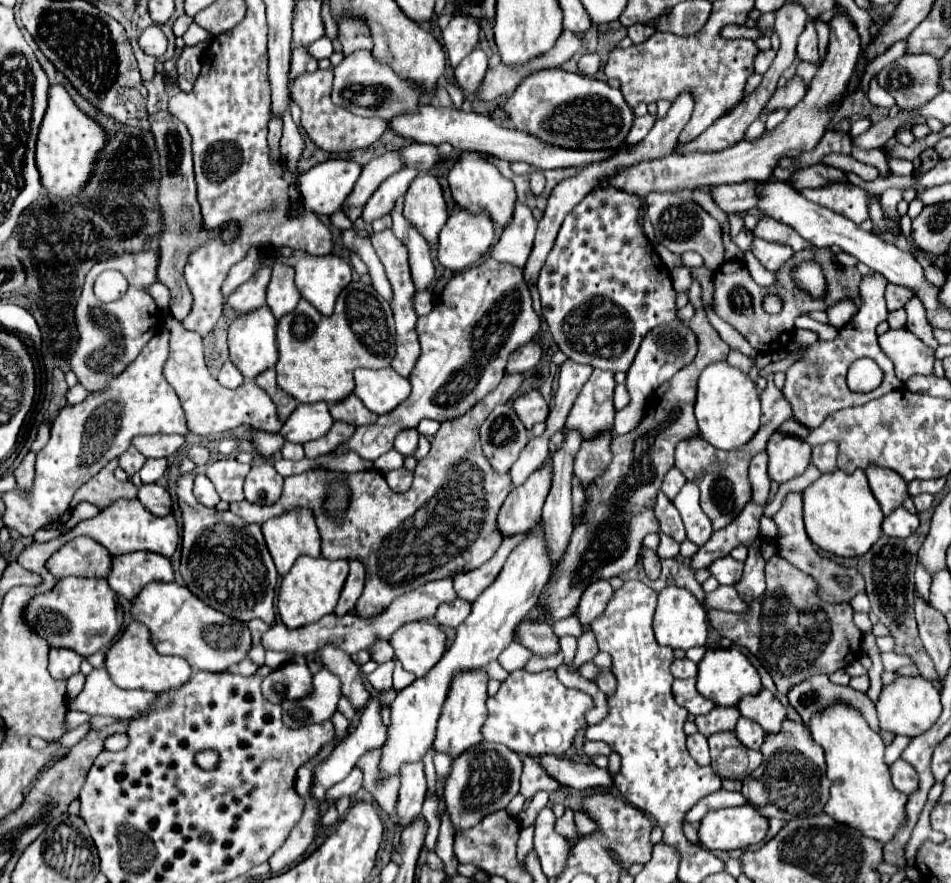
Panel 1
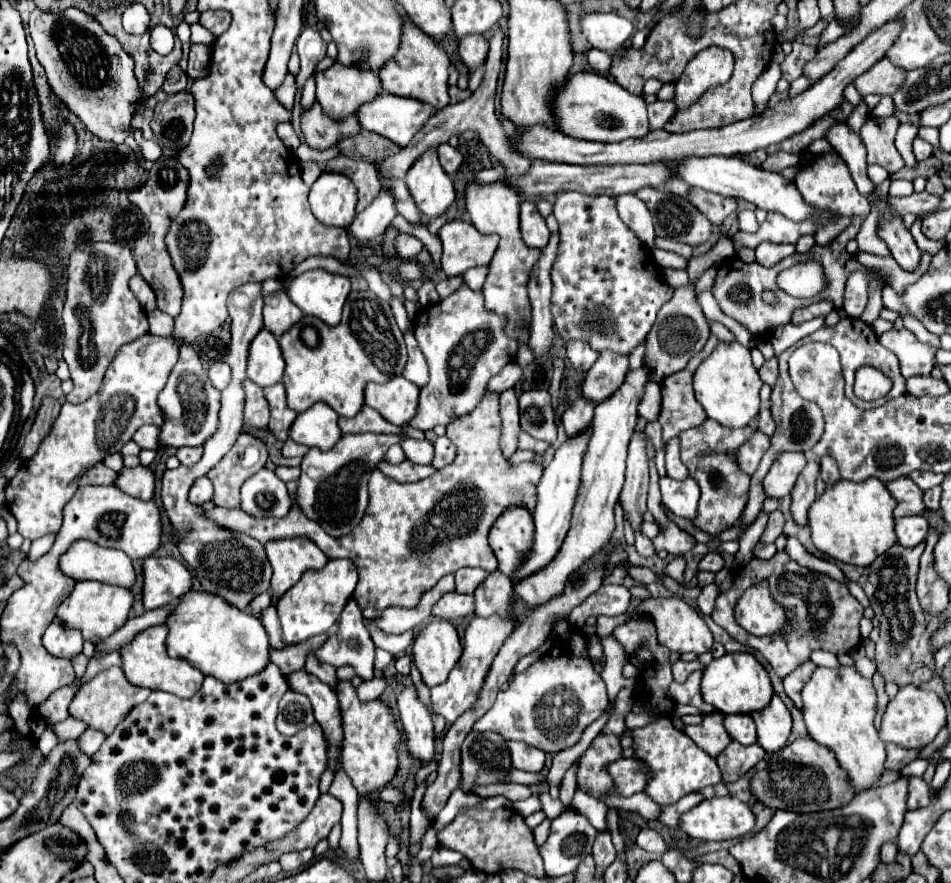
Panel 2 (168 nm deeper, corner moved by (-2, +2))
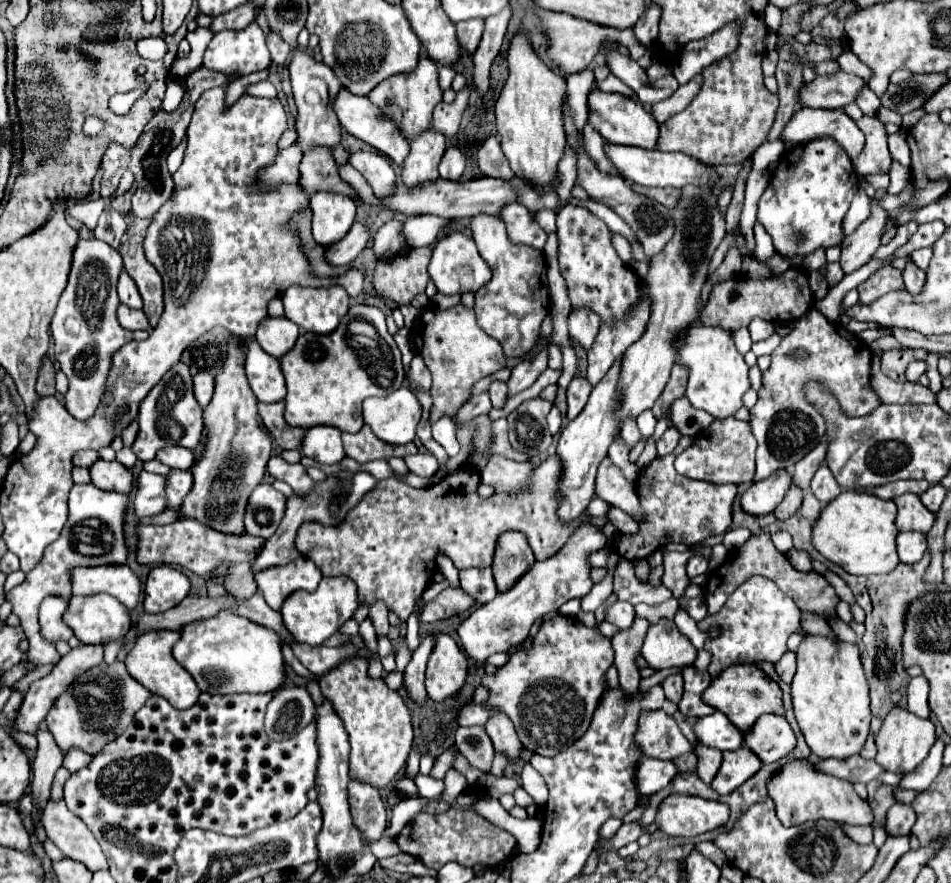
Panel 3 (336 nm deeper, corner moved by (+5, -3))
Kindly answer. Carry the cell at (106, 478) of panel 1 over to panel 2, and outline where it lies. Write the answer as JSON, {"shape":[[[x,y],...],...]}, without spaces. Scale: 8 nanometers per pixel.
{"shape":[[[101,463],[99,467],[93,467],[83,475],[79,485],[81,487],[85,487],[85,485],[115,485],[115,481],[117,481],[117,473],[113,473],[109,467],[105,467]]]}

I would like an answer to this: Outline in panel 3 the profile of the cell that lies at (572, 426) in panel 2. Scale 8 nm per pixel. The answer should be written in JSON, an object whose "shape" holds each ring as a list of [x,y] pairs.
{"shape":[[[576,376],[568,388],[568,420],[574,420],[586,406],[588,396],[590,396],[592,384],[586,378]]]}

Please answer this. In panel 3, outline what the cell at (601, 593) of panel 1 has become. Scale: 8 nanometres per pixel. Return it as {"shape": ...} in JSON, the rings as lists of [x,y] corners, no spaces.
{"shape":[[[616,602],[606,610],[606,620],[612,622],[614,626],[618,626],[620,630],[628,630],[634,622],[636,614],[634,614],[634,606],[628,602]]]}

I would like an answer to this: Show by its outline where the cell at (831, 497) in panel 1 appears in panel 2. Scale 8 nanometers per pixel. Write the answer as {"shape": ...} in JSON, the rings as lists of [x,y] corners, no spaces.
{"shape":[[[869,477],[853,483],[839,479],[829,485],[809,507],[809,527],[815,547],[849,565],[871,565],[873,559],[889,549],[897,539],[893,533],[893,497],[881,481]]]}

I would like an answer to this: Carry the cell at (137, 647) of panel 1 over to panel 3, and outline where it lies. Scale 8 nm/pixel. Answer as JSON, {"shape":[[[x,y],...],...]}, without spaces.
{"shape":[[[154,630],[154,632],[142,634],[136,640],[134,648],[128,652],[126,666],[128,666],[130,674],[138,682],[142,682],[142,686],[146,686],[152,694],[166,698],[168,702],[174,704],[174,708],[186,710],[198,702],[200,690],[198,690],[194,678],[172,656],[172,646],[180,640],[180,636],[182,636],[182,630]]]}

